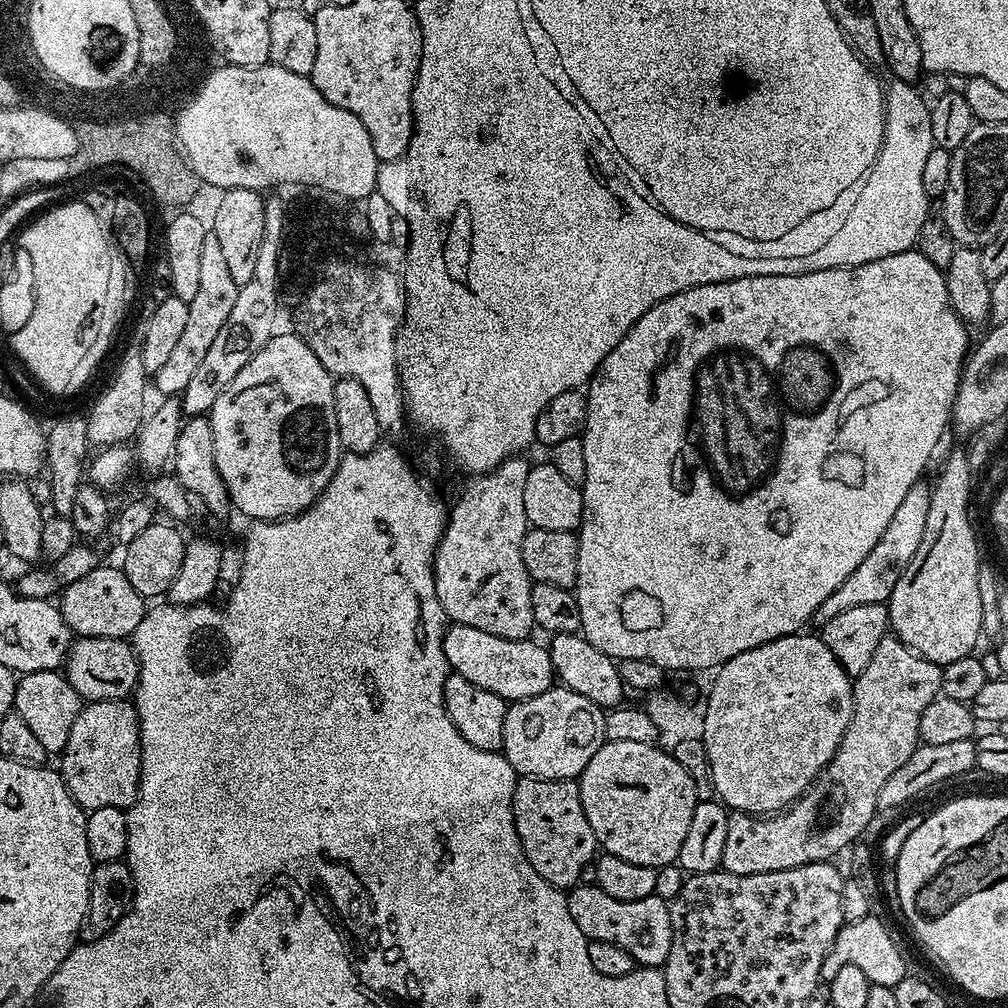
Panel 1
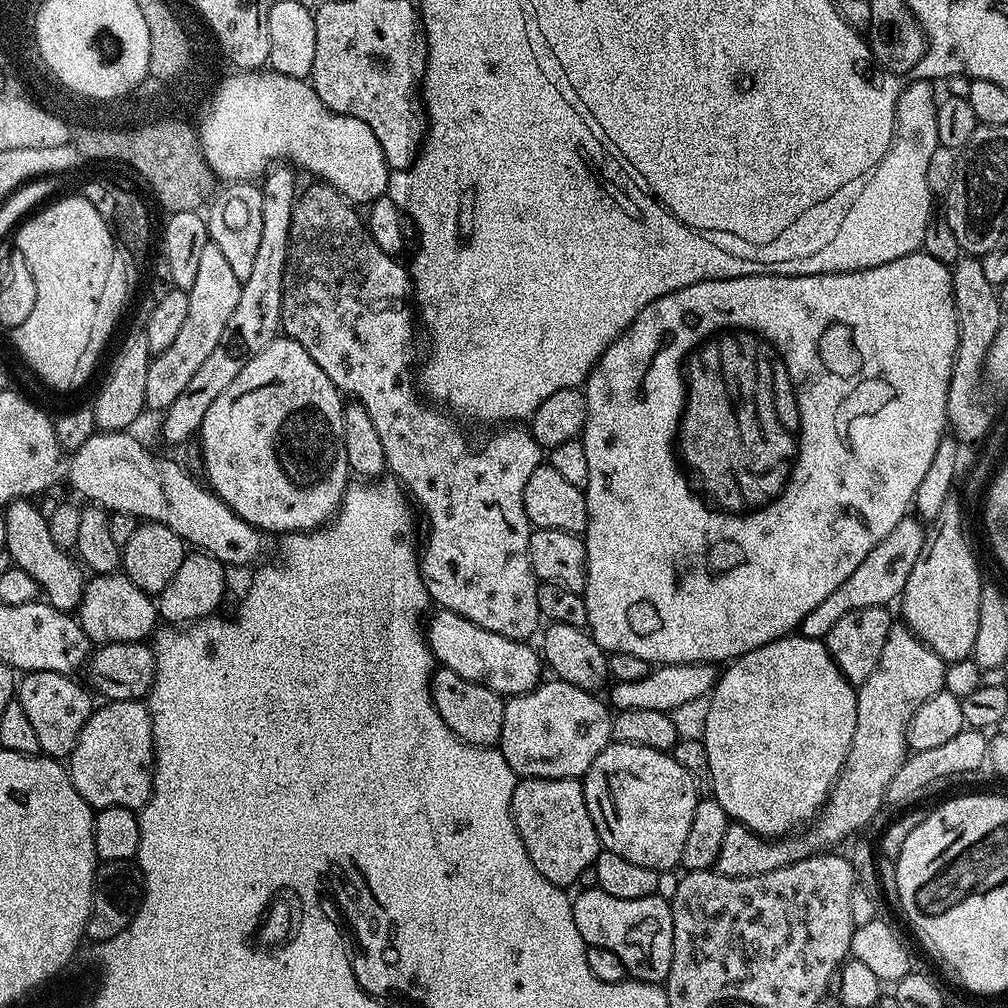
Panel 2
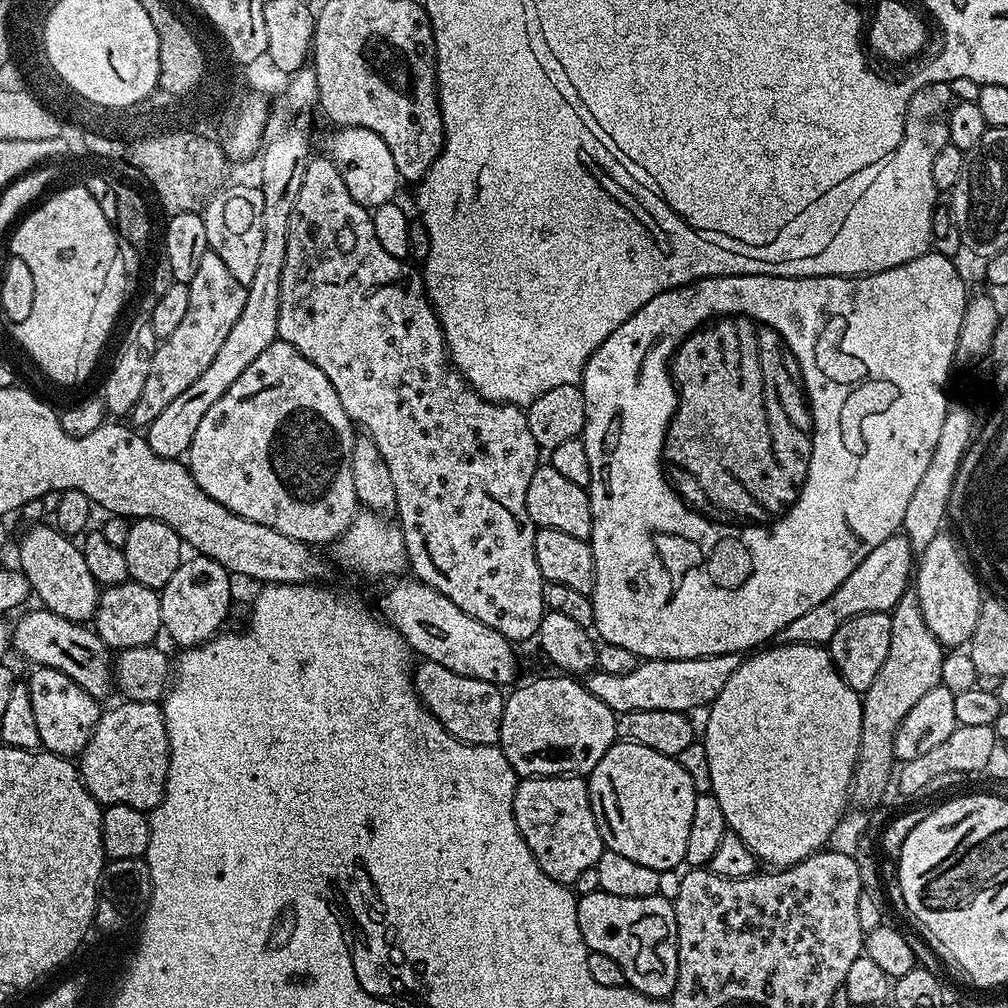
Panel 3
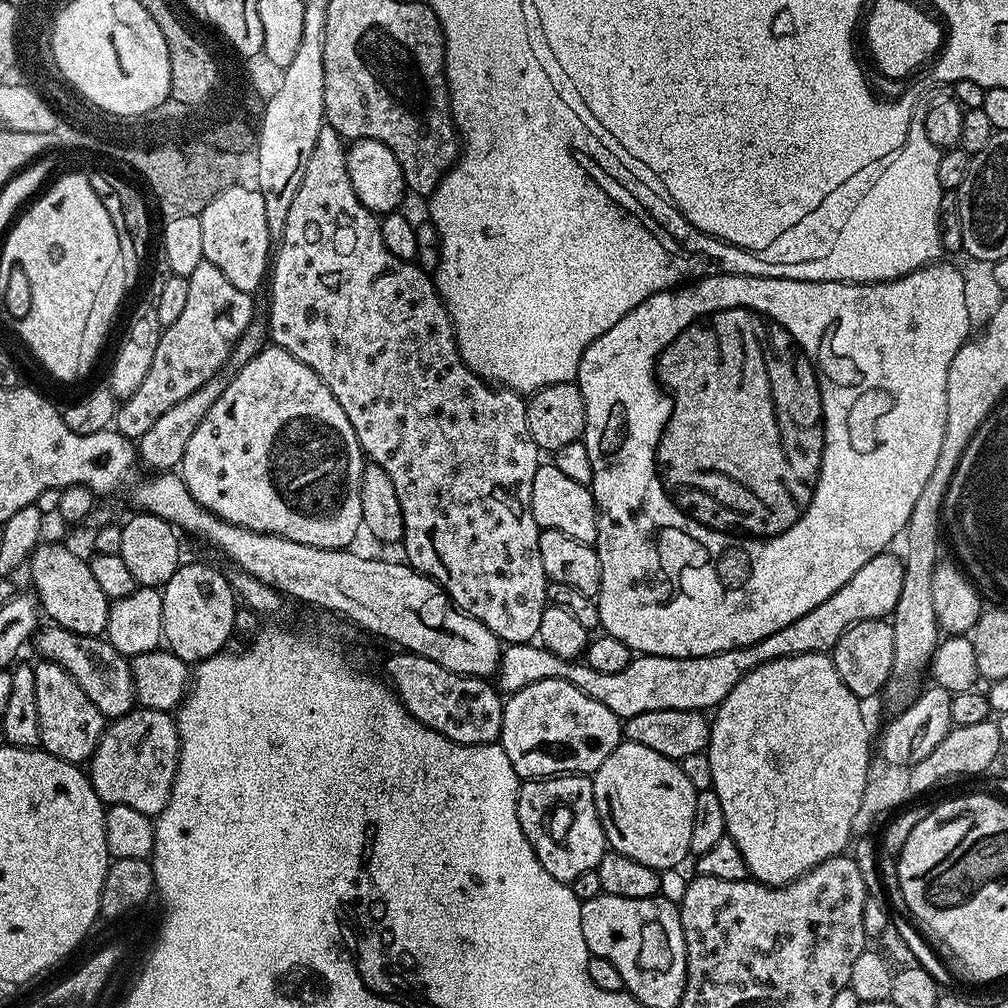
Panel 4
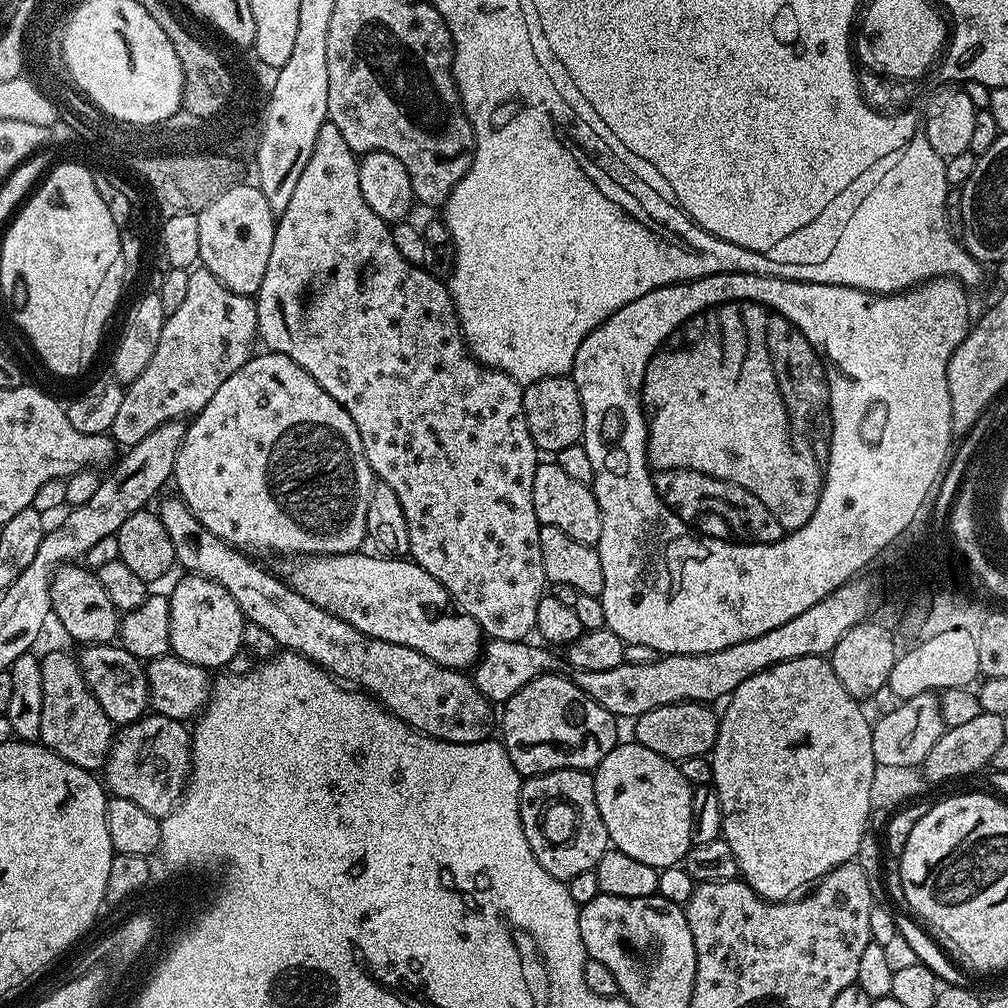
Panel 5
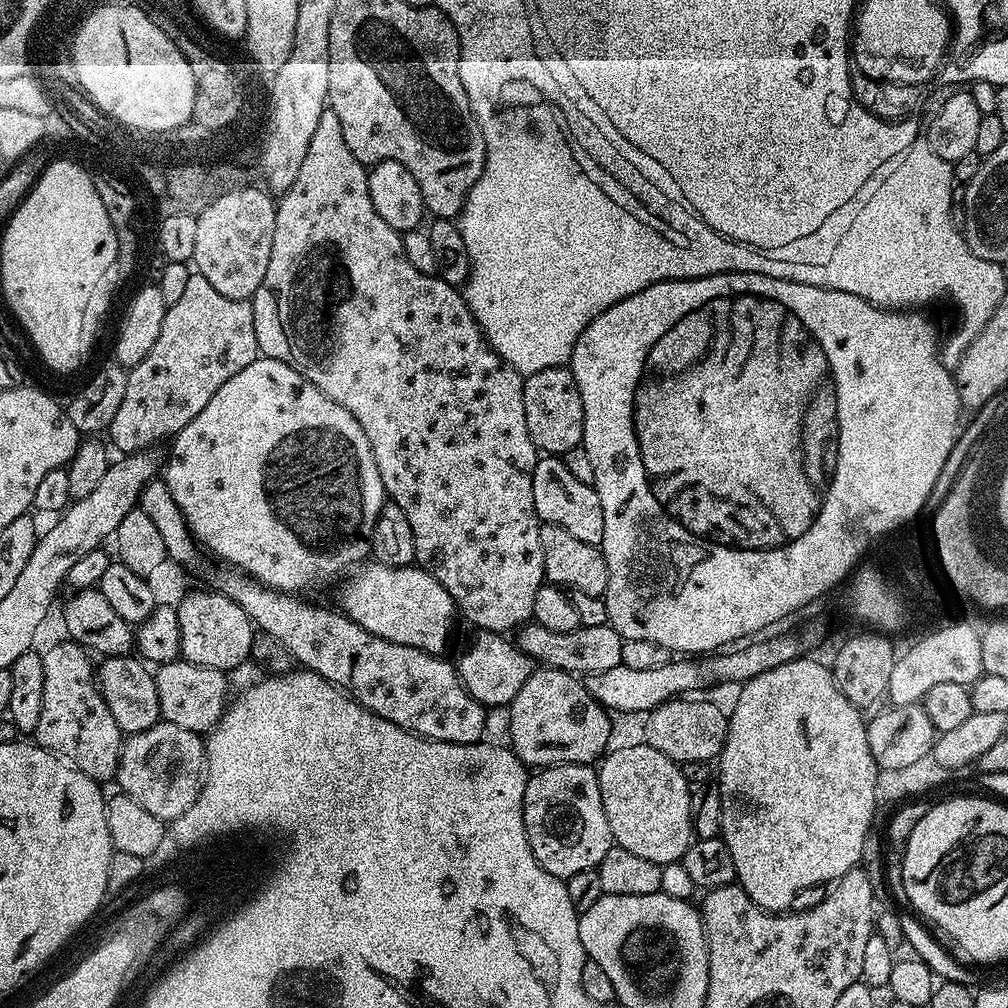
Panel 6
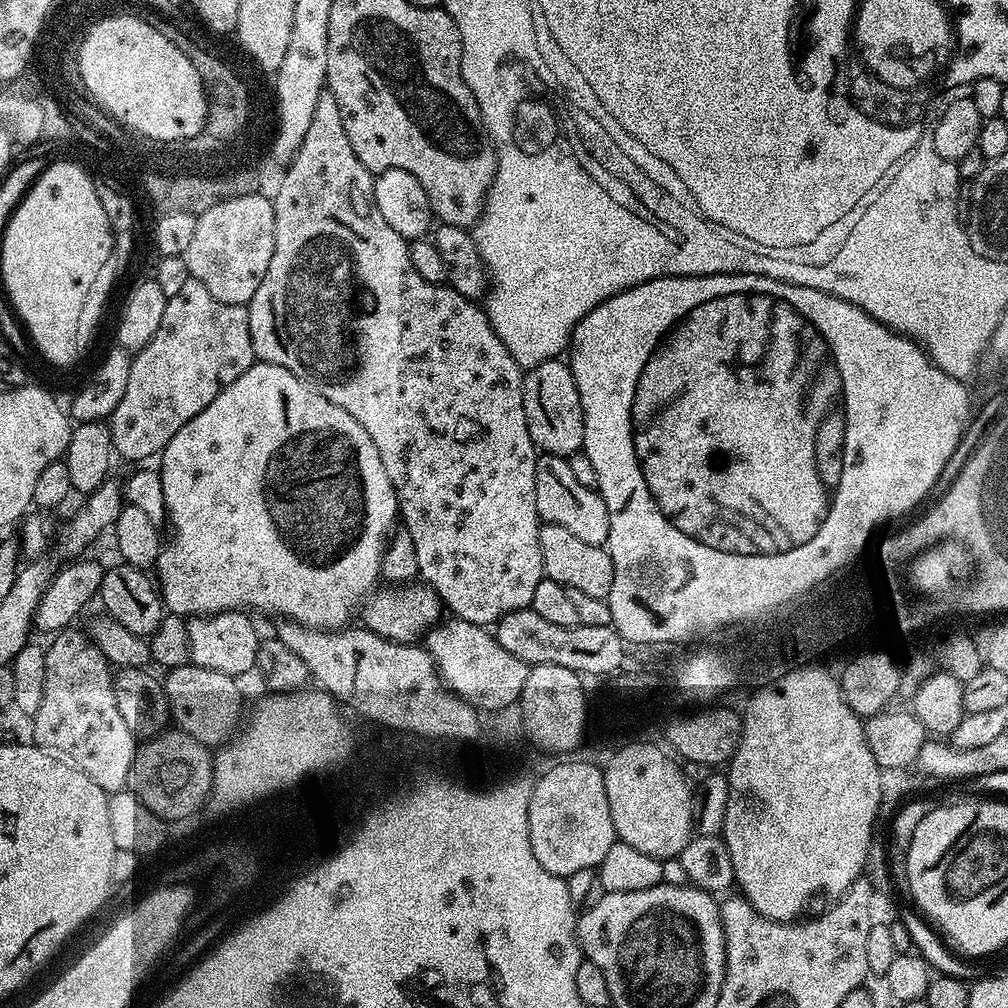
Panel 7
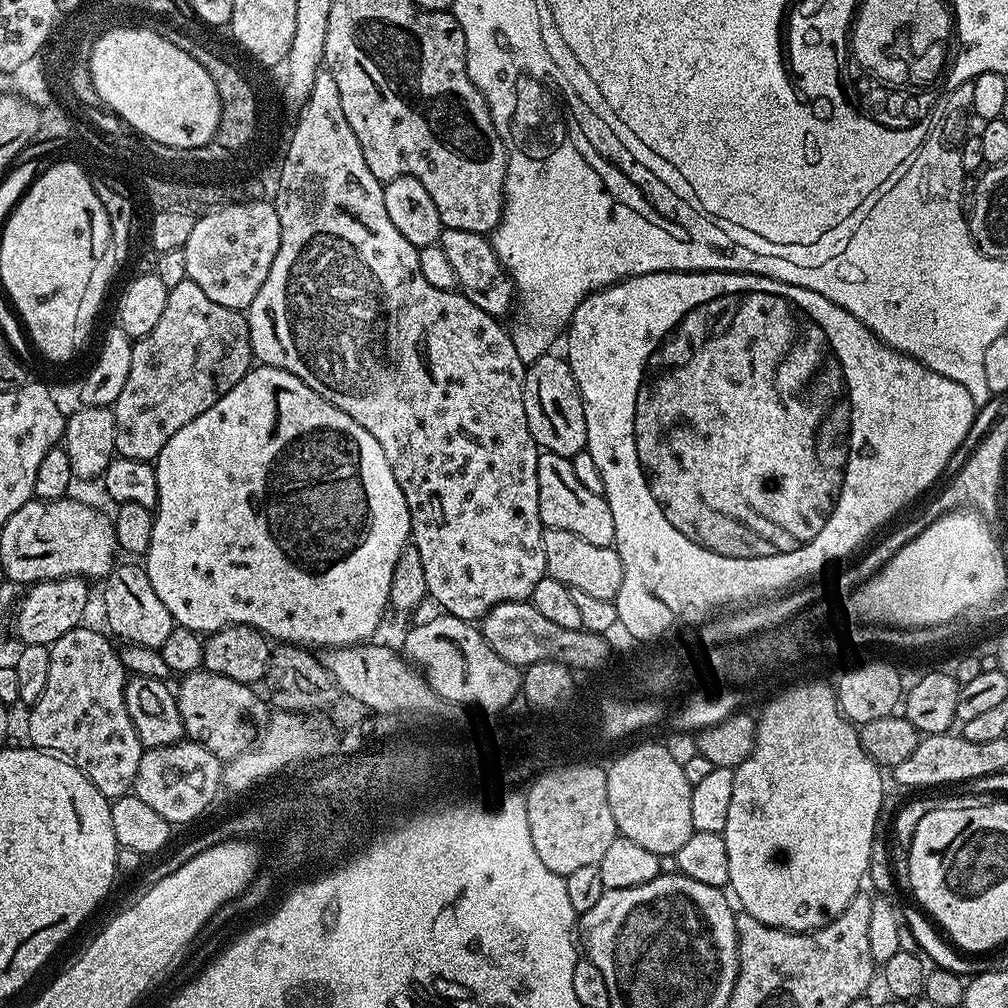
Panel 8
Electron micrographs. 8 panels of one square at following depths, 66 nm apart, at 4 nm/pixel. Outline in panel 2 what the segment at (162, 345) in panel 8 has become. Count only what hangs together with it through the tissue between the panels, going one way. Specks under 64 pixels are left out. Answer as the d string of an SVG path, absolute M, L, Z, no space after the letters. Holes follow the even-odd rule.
M208 239L200 254L198 274L194 277L194 286L186 291L190 298L190 307L186 310L186 318L174 337L174 343L166 346L166 350L155 353L148 361L146 374L145 405L157 414L163 413L182 394L190 378L206 362L206 358L218 346L218 338L222 338L222 330L226 330L226 322L230 322L230 314L238 307L238 298L242 298L242 282L234 274L228 260L222 255L219 246Z

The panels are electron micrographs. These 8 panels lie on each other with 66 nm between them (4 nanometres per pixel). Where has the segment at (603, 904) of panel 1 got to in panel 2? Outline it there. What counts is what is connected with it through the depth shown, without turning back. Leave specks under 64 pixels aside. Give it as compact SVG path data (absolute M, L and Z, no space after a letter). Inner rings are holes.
M598 887L579 889L576 894L571 897L574 926L578 926L584 943L589 948L602 946L618 954L631 979L663 985L670 974L674 954L671 903L658 894L646 898L614 898L614 894L606 894Z

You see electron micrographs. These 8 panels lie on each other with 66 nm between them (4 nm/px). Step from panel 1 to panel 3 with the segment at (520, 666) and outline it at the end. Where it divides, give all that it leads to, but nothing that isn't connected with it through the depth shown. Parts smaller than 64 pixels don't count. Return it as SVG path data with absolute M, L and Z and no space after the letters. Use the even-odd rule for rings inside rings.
M415 578L404 579L397 579L393 583L397 584L385 594L382 616L387 623L395 627L417 657L438 662L438 666L446 666L446 670L454 670L454 674L462 674L466 678L478 678L482 682L501 686L513 683L511 680L516 676L516 652L512 649L515 648L513 641L498 634L498 630L490 630L486 622L478 622L478 618L470 618L470 614L458 610L458 606L454 606L454 602L450 602L450 598L446 598L438 590L421 584Z

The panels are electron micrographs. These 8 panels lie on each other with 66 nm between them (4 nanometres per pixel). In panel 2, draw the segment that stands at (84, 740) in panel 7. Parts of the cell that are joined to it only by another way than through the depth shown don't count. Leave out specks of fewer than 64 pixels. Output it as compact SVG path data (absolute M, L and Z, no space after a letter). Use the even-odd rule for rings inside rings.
M50 670L25 672L19 677L15 699L19 700L22 710L26 710L30 717L41 753L51 756L53 760L63 761L71 754L78 742L78 734L82 734L82 726L86 726L94 711L93 693L81 684L72 676L63 676Z

